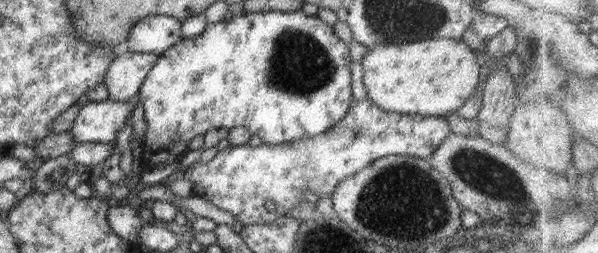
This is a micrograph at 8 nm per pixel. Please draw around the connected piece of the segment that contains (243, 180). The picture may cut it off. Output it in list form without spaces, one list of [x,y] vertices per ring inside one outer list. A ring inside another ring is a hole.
[[[369,99],[359,100],[339,123],[319,136],[277,146],[229,145],[211,161],[195,163],[189,180],[194,184],[194,195],[235,215],[238,224],[262,225],[297,209],[306,200],[307,190],[319,198],[331,198],[339,182],[378,158],[407,155],[428,160],[450,133],[445,117],[400,114],[379,109]],[[265,202],[275,202],[275,212],[267,210]]]

